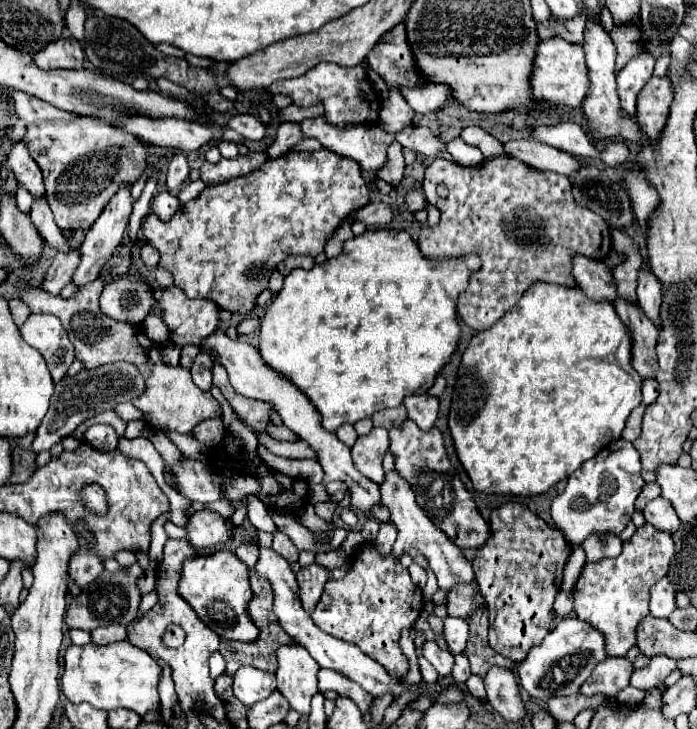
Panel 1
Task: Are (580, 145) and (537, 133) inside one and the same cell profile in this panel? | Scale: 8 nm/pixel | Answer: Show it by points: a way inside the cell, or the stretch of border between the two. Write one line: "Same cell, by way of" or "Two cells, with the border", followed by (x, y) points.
Same cell, by way of (558, 136)

